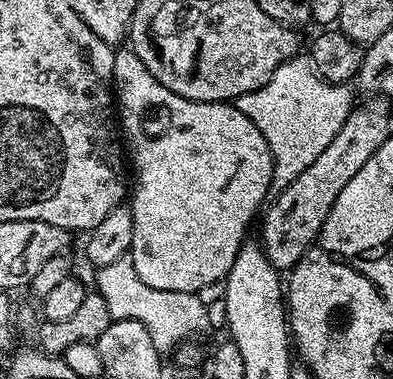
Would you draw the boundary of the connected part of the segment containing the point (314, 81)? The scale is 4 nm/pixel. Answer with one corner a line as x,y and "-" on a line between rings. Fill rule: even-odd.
298,55
283,62
271,75
271,79
267,79
267,83
263,87
259,87
247,95
236,97
237,109
243,111
243,115
247,115
247,119
251,119
251,123
255,123
255,127
259,127
259,131
263,131
263,139
267,139
267,147
271,147
273,156
272,188
274,190
285,189
305,168
315,162
315,159
322,154
323,149
331,143
335,135
338,135
351,110
349,88
348,84
332,85
329,81
322,81
308,56

